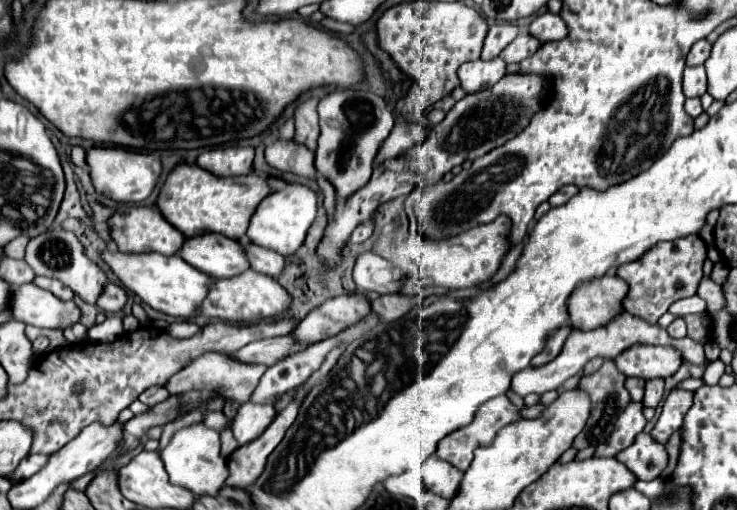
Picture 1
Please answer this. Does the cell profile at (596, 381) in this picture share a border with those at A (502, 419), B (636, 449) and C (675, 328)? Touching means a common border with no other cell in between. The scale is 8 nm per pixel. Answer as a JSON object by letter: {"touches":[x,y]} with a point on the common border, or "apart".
{"A":"apart","B":"apart","C":"apart"}

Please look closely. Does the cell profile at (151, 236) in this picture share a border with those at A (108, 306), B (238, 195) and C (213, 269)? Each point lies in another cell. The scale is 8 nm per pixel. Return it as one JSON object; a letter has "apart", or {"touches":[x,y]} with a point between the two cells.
{"A":"apart","B":{"touches":[168,221]},"C":{"touches":[181,246]}}

